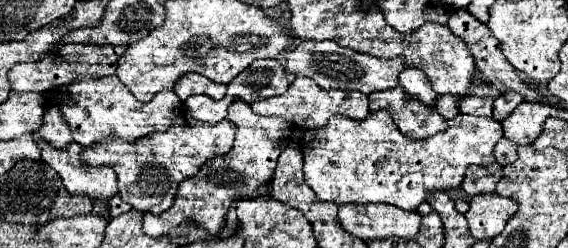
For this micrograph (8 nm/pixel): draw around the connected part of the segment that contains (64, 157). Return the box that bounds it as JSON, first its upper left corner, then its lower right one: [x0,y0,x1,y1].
[34,138,118,202]

